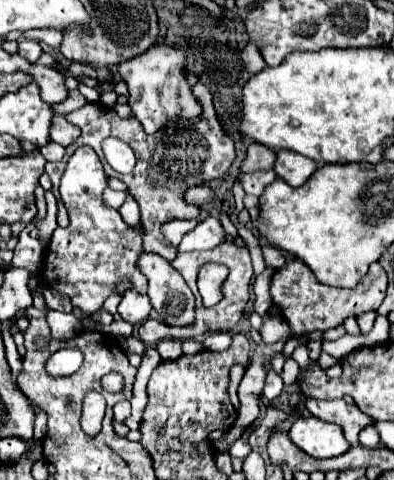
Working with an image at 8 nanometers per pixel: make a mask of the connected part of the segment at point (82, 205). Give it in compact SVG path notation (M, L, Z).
M79 147L69 163L67 169L61 177L61 197L63 203L69 211L69 227L61 229L57 227L53 233L53 239L49 243L49 251L45 255L45 265L41 267L41 277L45 279L45 283L51 289L57 289L61 293L67 293L71 297L73 307L79 307L85 315L93 315L97 313L105 300L113 293L113 287L121 281L121 279L129 279L133 283L133 289L139 293L147 293L147 277L143 277L143 273L137 269L137 259L139 253L143 253L143 227L129 227L119 211L109 209L101 203L101 183L107 183L107 177L103 173L103 165L97 157L97 153L91 147Z

